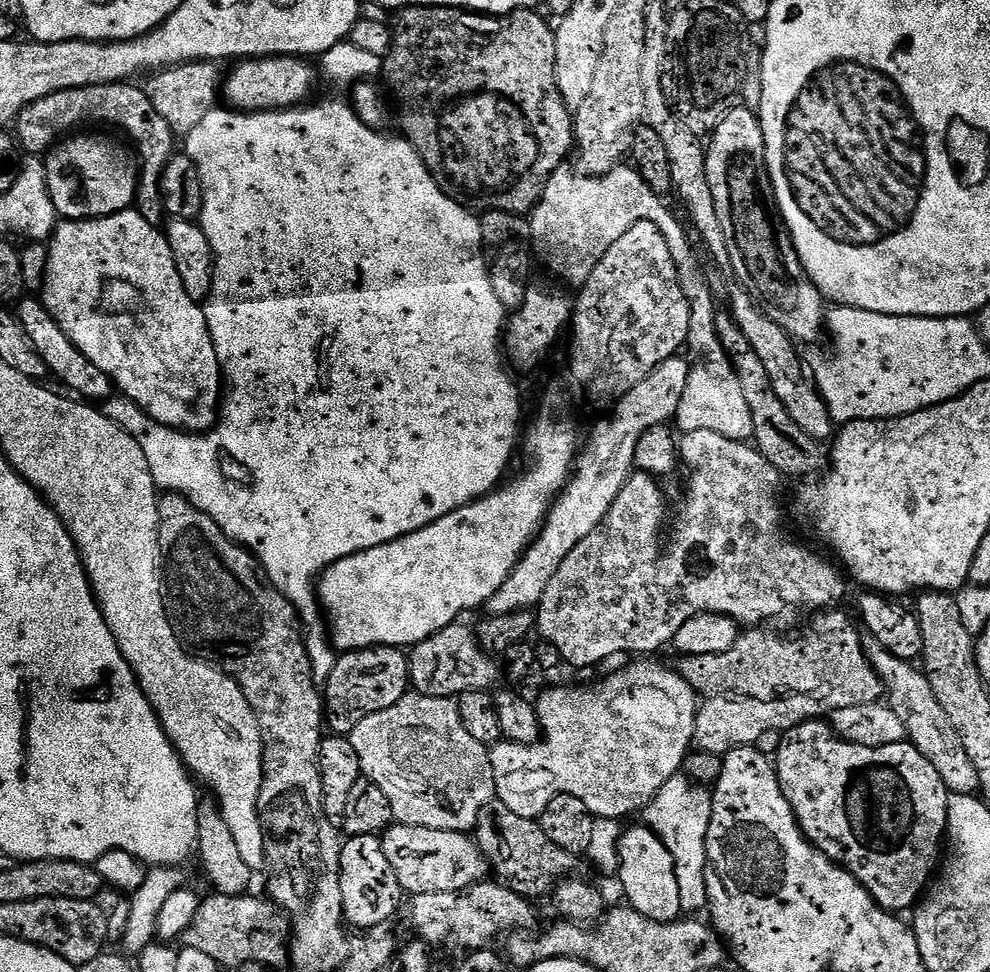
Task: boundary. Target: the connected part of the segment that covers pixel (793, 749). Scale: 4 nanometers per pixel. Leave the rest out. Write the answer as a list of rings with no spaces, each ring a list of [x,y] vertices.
[[[823,719],[807,720],[783,733],[774,767],[798,826],[819,852],[854,874],[880,908],[904,914],[907,908],[917,907],[942,860],[950,793],[942,778],[938,778],[938,770],[926,762],[913,744],[905,742],[877,748],[851,744],[833,732],[831,723]]]

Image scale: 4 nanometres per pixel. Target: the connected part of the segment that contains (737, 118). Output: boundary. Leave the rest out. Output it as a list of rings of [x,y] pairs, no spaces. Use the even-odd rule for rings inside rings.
[[[745,106],[732,108],[710,134],[704,157],[710,194],[714,194],[714,210],[718,214],[718,222],[722,222],[722,234],[726,234],[726,242],[730,246],[730,260],[736,280],[756,299],[762,311],[774,318],[774,322],[778,322],[778,326],[782,326],[782,330],[786,330],[793,340],[803,342],[818,339],[826,324],[826,301],[818,286],[808,277],[808,271],[796,253],[792,235],[780,216],[780,209],[774,206],[772,179],[766,162],[766,138],[762,134],[759,115]]]

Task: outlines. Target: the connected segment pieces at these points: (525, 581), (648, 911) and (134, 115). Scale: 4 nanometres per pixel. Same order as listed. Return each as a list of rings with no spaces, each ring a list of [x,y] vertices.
[[[679,355],[670,357],[662,362],[662,366],[658,366],[658,370],[654,370],[654,374],[650,374],[650,378],[638,382],[634,390],[616,401],[611,409],[612,417],[602,421],[593,430],[589,440],[587,437],[572,479],[556,497],[548,517],[544,519],[540,535],[529,546],[524,557],[516,563],[516,569],[510,574],[510,578],[506,578],[498,594],[488,600],[487,615],[505,616],[511,612],[535,609],[542,594],[546,594],[546,586],[550,586],[550,578],[554,578],[554,574],[558,574],[558,566],[566,562],[566,554],[570,554],[570,550],[574,550],[574,546],[578,546],[588,534],[594,534],[602,518],[606,518],[610,506],[614,506],[618,490],[626,486],[634,471],[638,438],[642,438],[646,430],[659,424],[668,424],[675,417],[678,402],[682,402],[682,396],[686,394],[690,367],[687,359],[680,359]]]
[[[625,827],[620,833],[620,842],[616,845],[620,855],[618,877],[624,887],[624,896],[627,907],[634,909],[638,914],[650,918],[654,922],[669,924],[672,920],[681,919],[682,894],[678,890],[678,874],[676,863],[666,850],[666,846],[654,834],[651,828]]]
[[[132,82],[99,84],[98,86],[87,89],[86,96],[88,96],[88,100],[49,98],[47,100],[34,102],[29,108],[22,109],[19,116],[16,117],[14,121],[14,135],[21,149],[23,149],[25,153],[44,154],[47,153],[49,149],[57,143],[57,141],[61,138],[67,137],[69,133],[76,130],[71,130],[71,128],[76,128],[79,124],[92,124],[97,120],[100,124],[113,124],[114,127],[121,128],[121,130],[124,131],[134,143],[136,143],[134,152],[138,157],[139,163],[142,165],[138,172],[136,202],[134,205],[135,211],[140,212],[142,214],[142,218],[146,218],[146,222],[160,226],[163,225],[166,220],[164,199],[160,193],[160,183],[162,182],[162,174],[166,170],[166,166],[171,162],[174,153],[177,151],[178,137],[175,132],[170,130],[170,126],[166,126],[166,121],[160,117],[158,110],[154,110],[154,106],[150,103],[147,91],[145,91],[143,87],[135,88],[134,85],[135,83]]]

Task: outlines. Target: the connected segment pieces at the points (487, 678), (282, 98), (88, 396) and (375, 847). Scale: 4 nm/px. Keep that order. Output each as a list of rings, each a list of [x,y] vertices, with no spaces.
[[[457,622],[435,632],[415,645],[408,656],[408,679],[411,687],[423,696],[459,698],[463,692],[491,689],[498,676],[498,664],[478,646],[475,631],[464,622]]]
[[[294,56],[241,59],[223,81],[223,99],[228,99],[227,103],[238,112],[278,112],[303,105],[316,88],[316,72],[308,64],[307,59]]]
[[[28,299],[19,301],[14,315],[19,320],[22,330],[30,338],[30,342],[34,342],[34,350],[38,350],[42,362],[46,362],[49,373],[53,377],[57,376],[66,387],[73,388],[77,392],[73,393],[85,401],[111,400],[114,395],[114,385],[110,377],[102,374],[102,370],[98,370],[98,366],[94,366],[94,362],[90,362],[90,358],[86,358],[86,354],[82,354],[82,350],[78,350],[78,346],[70,342],[70,338],[66,338],[66,334],[62,334],[62,328],[58,326],[58,322],[54,322],[54,318],[46,310],[43,299]]]
[[[350,836],[340,845],[340,881],[342,882],[342,902],[344,903],[344,918],[349,925],[360,930],[376,930],[391,918],[400,904],[402,889],[398,878],[394,875],[394,866],[390,866],[386,858],[383,839],[375,836]]]

